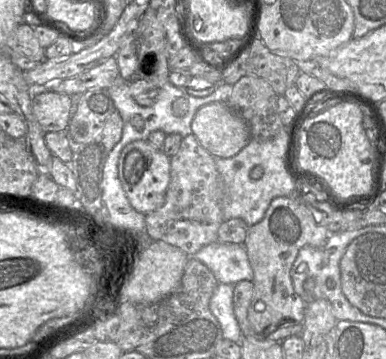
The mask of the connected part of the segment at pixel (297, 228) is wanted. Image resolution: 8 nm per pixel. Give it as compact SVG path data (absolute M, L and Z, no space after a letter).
M288 196L274 198L263 219L249 227L243 243L254 273L248 319L257 333L269 335L285 321L303 322L309 303L295 292L291 269L302 247L323 247L330 234L327 226L317 223L308 209Z

